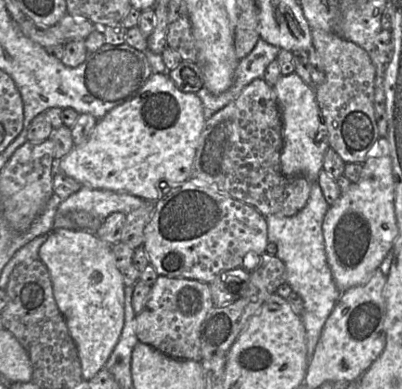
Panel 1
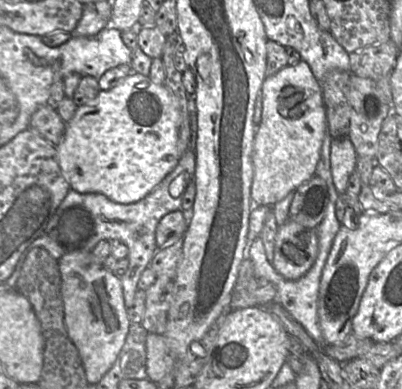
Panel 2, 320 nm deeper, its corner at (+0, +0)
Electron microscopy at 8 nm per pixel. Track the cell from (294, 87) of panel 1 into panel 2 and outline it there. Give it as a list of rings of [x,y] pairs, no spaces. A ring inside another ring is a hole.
[[[301,60],[266,77],[262,88],[262,117],[253,149],[253,206],[273,206],[315,175],[327,132],[327,117],[319,82]]]

